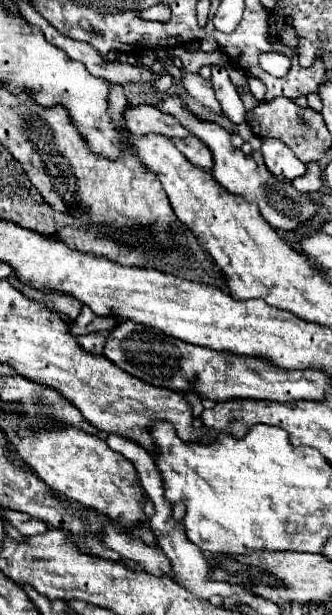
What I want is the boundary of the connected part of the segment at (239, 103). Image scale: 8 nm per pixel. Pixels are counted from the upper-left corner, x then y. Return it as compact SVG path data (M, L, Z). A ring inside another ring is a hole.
M211 66L211 84L215 88L217 100L223 108L223 114L233 122L233 124L241 124L247 120L247 110L243 106L243 100L237 94L237 88L233 86L233 82L229 80L229 74L223 66Z

